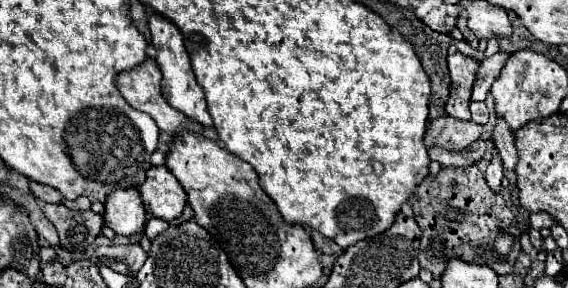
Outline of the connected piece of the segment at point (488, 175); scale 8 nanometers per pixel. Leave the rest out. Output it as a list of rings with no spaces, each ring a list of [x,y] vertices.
[[[493,148],[491,152],[491,164],[489,168],[485,170],[485,180],[489,182],[489,186],[493,190],[501,190],[501,178],[503,178],[503,162],[501,162],[501,156],[497,152],[497,148]]]

